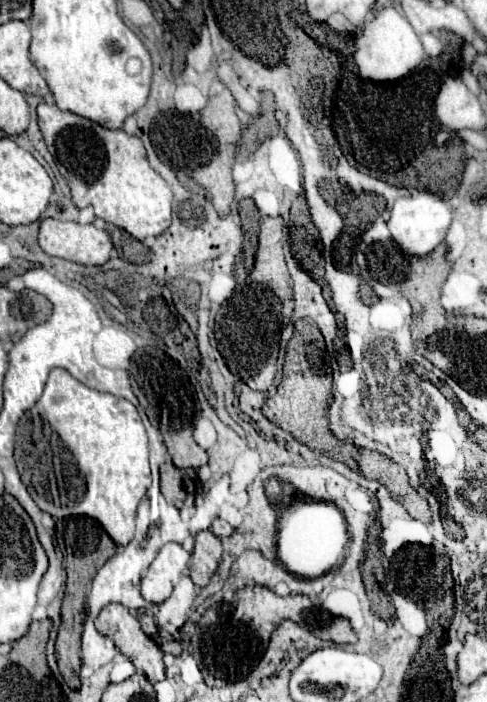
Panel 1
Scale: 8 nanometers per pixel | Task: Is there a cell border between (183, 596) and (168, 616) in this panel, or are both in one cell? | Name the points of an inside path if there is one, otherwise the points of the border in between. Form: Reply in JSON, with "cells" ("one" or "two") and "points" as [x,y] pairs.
{"cells":"one","points":[[176,606]]}

